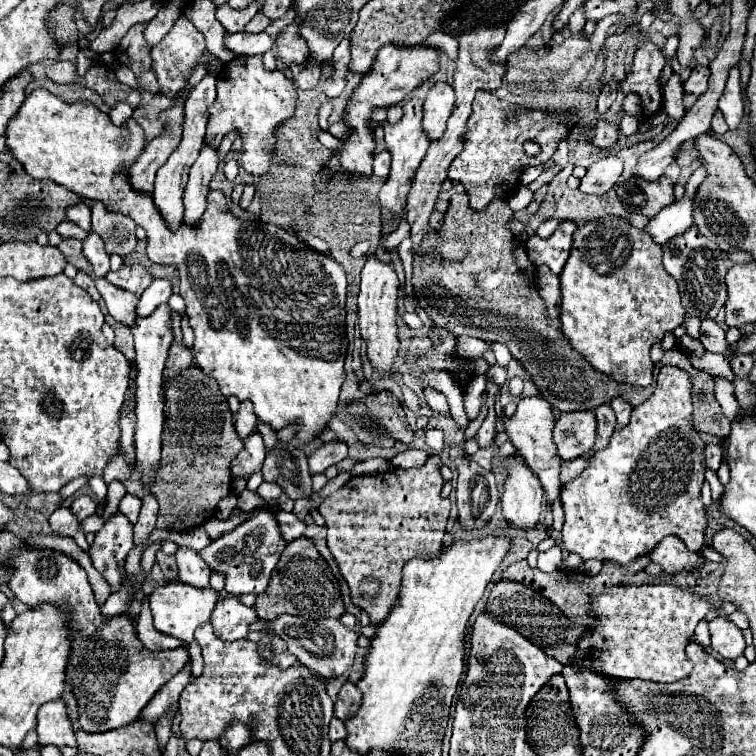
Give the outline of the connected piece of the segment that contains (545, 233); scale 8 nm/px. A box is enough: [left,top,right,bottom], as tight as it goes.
[536,219,568,239]

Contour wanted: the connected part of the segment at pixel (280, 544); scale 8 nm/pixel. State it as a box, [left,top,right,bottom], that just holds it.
[198,501,286,595]

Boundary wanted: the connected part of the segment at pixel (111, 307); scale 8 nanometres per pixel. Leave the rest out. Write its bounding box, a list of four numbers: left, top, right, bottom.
[94,277,138,327]

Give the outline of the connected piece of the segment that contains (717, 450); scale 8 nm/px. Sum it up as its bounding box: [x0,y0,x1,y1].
[706,443,722,471]

